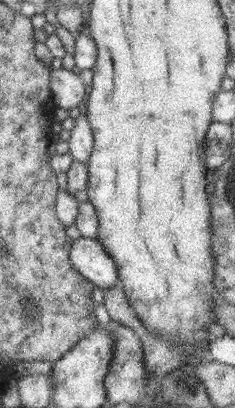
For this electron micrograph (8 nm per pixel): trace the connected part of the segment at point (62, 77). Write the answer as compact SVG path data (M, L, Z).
M62 67L50 71L49 90L56 108L63 108L67 111L77 107L78 102L82 102L86 94L86 86L81 78Z

